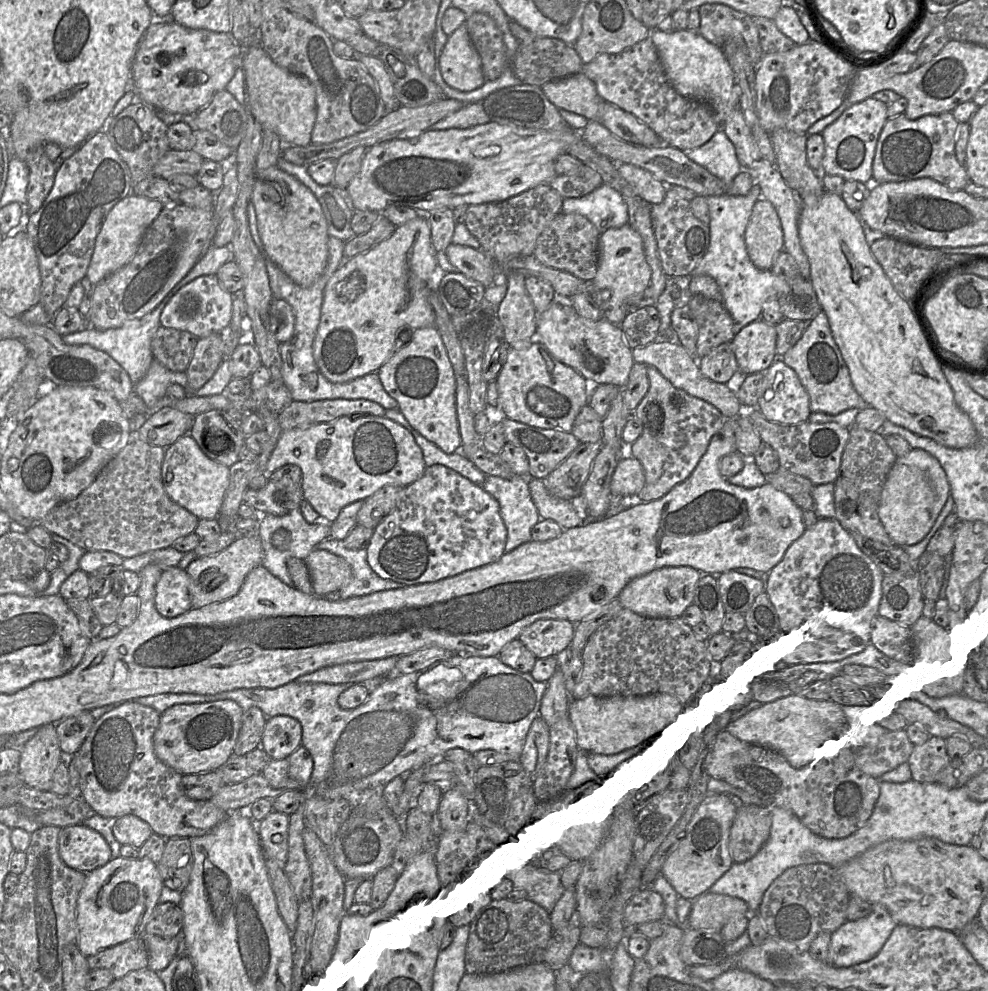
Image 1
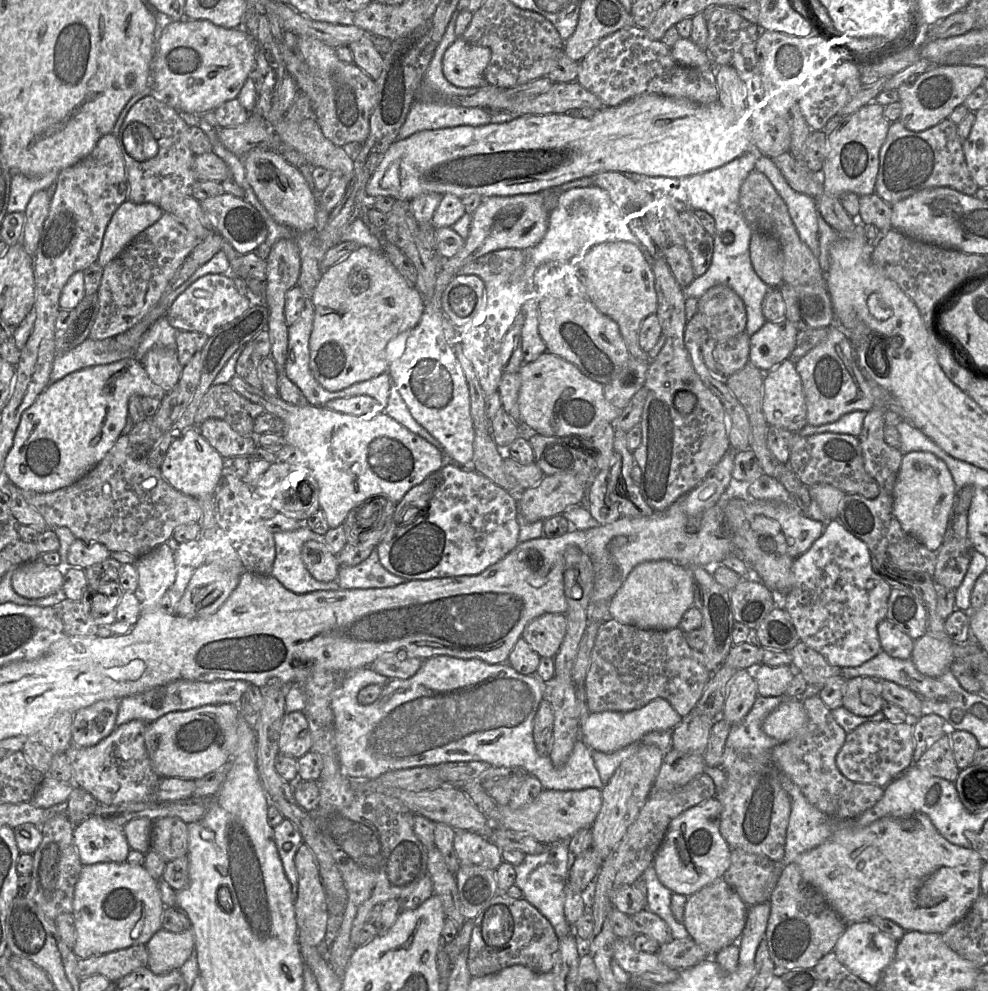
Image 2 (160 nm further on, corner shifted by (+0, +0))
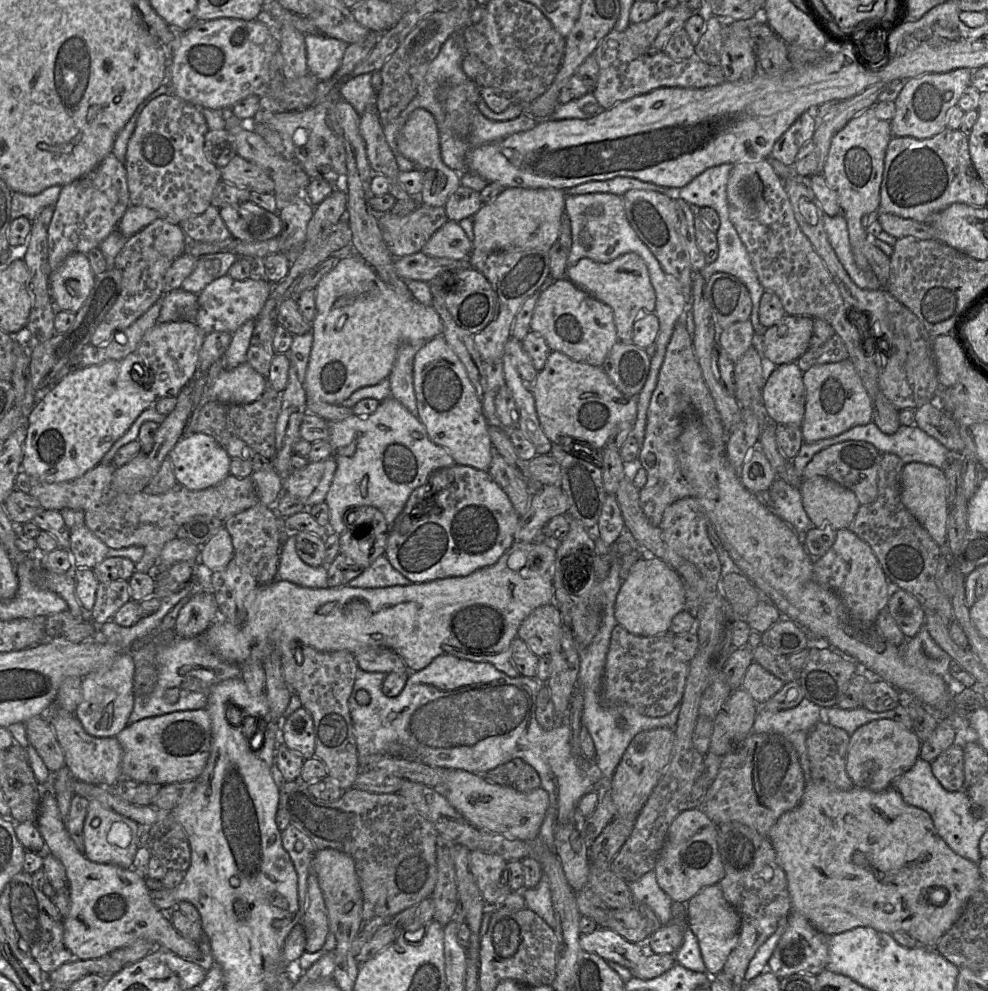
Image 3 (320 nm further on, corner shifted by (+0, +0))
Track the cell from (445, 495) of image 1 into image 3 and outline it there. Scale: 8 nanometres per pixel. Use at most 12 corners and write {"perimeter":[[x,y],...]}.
{"perimeter":[[430,474],[389,532],[411,583],[468,576],[515,541],[491,476]]}

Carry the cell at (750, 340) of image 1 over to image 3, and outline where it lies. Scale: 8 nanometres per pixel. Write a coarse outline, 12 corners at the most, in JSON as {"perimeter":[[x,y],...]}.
{"perimeter":[[784,314],[752,345],[775,365],[810,348],[813,318]]}

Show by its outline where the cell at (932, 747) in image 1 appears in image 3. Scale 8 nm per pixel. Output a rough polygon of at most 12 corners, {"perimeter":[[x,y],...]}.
{"perimeter":[[953,744],[931,762],[947,791],[965,790],[963,746]]}

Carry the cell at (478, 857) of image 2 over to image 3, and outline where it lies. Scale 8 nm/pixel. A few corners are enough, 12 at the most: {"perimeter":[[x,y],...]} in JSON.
{"perimeter":[[473,850],[469,866],[488,907],[511,892],[507,861]]}

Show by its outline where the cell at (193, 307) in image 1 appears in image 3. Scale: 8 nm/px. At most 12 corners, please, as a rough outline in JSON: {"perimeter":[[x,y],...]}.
{"perimeter":[[228,274],[197,294],[193,322],[234,333],[257,319],[272,283]]}

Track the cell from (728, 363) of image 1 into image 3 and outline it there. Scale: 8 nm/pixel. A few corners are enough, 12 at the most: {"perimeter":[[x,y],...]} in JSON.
{"perimeter":[[751,321],[721,330],[719,344],[736,363],[752,345]]}

